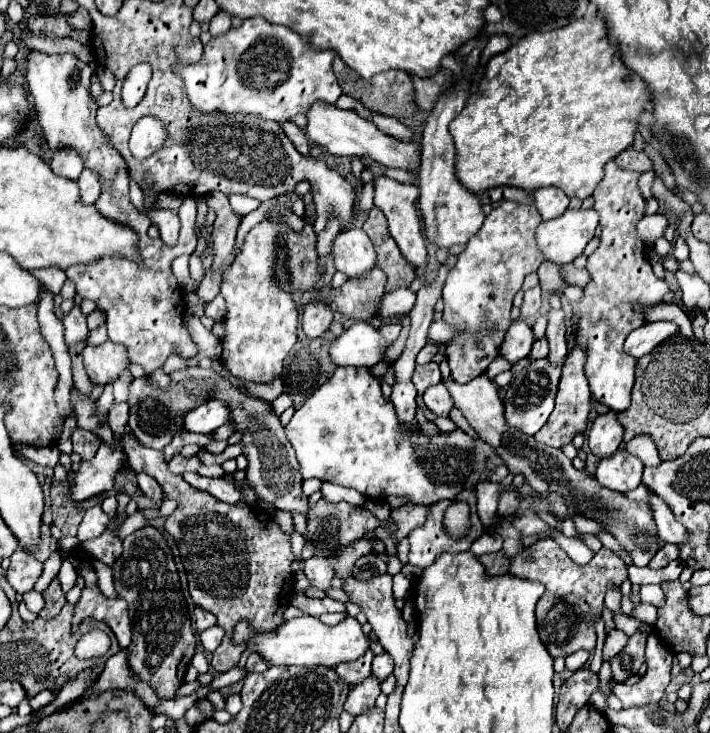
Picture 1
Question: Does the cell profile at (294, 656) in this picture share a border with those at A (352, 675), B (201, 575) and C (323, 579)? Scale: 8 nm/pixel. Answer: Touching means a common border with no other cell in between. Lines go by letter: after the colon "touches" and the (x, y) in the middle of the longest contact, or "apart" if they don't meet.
A: touches (353, 659)
B: touches (251, 630)
C: apart

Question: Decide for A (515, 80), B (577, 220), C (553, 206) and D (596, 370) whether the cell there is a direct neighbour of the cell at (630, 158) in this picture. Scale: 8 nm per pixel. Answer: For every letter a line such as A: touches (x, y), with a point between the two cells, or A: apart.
A: touches (622, 150)
B: apart
C: apart
D: touches (626, 168)

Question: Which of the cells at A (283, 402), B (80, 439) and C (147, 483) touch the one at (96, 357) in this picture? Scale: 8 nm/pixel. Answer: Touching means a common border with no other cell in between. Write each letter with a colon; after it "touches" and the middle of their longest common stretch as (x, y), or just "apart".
A: apart
B: apart
C: apart

